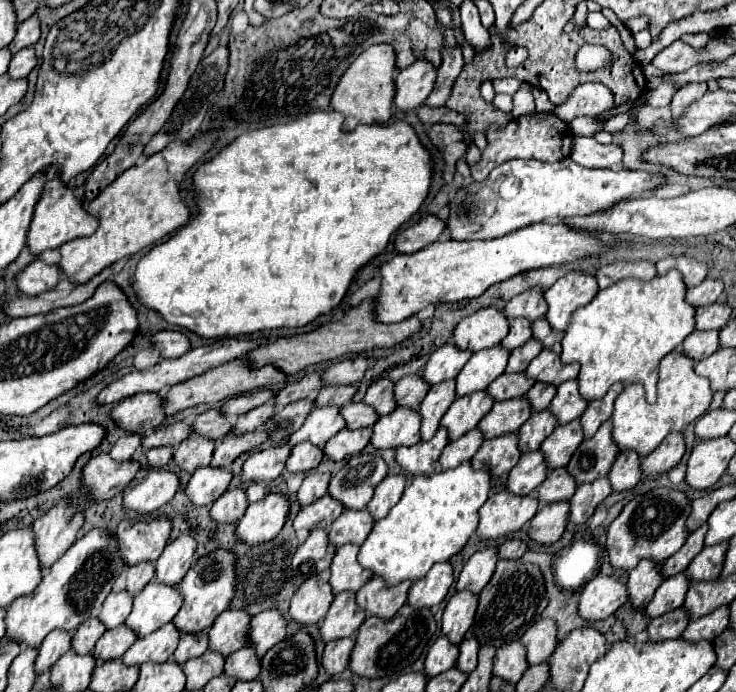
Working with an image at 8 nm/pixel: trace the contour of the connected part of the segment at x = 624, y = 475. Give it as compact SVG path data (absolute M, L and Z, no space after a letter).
M625 450L625 454L619 454L609 472L609 480L611 480L611 486L615 492L633 488L641 480L641 476L643 476L641 458L637 458L637 454L633 454L633 450Z

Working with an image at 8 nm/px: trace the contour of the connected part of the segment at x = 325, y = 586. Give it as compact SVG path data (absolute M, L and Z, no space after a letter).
M329 570L315 574L313 578L305 580L291 598L291 618L303 626L317 624L325 618L331 602L333 590L329 586Z

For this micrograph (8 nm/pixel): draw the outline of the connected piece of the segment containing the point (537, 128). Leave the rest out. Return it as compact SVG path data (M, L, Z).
M541 112L515 118L507 126L493 124L485 132L485 138L487 138L487 148L481 152L481 160L471 166L471 178L477 182L483 182L495 166L507 160L535 158L543 162L559 162L561 158L567 158L571 154L571 146L573 146L573 132L569 130L569 126L561 122L555 114L541 114Z

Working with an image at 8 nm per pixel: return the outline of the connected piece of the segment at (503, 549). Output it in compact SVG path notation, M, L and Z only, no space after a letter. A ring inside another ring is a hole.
M509 538L499 546L499 558L509 558L509 560L519 560L527 552L527 542Z

